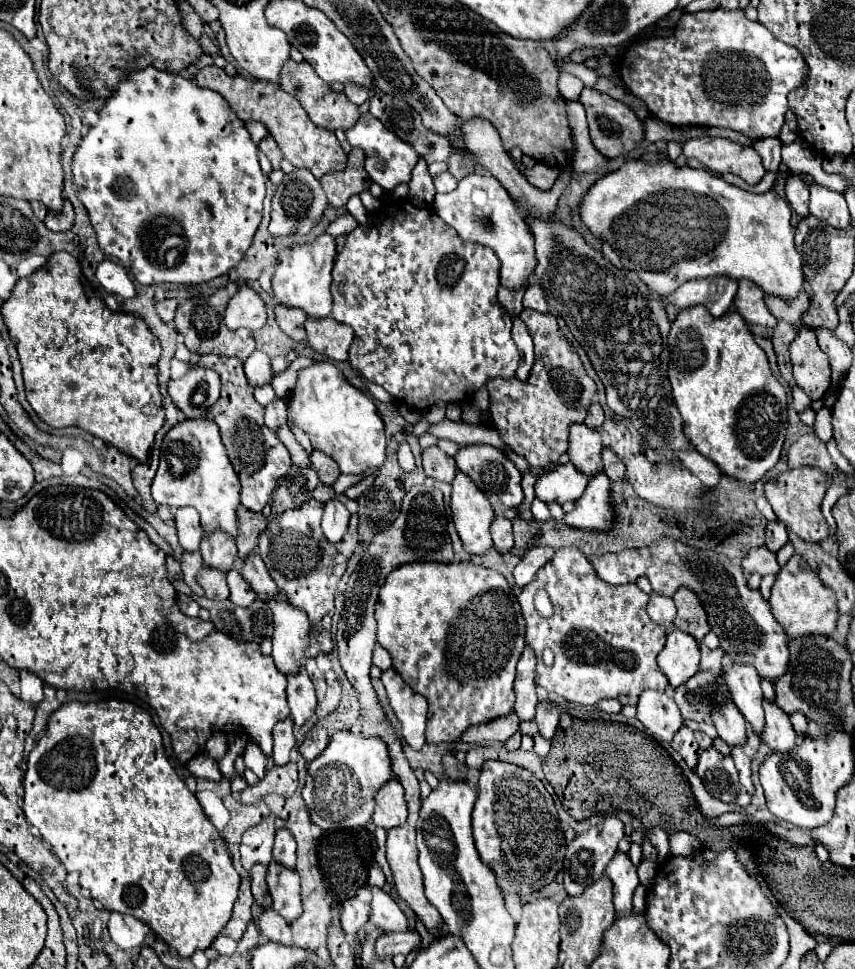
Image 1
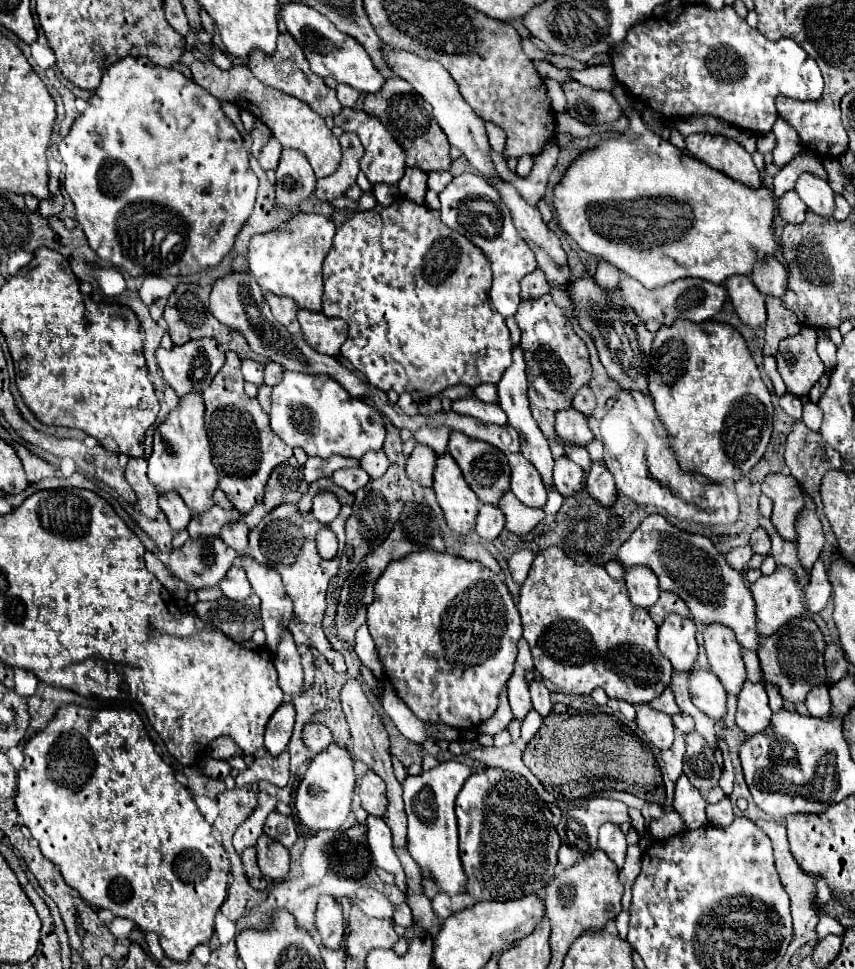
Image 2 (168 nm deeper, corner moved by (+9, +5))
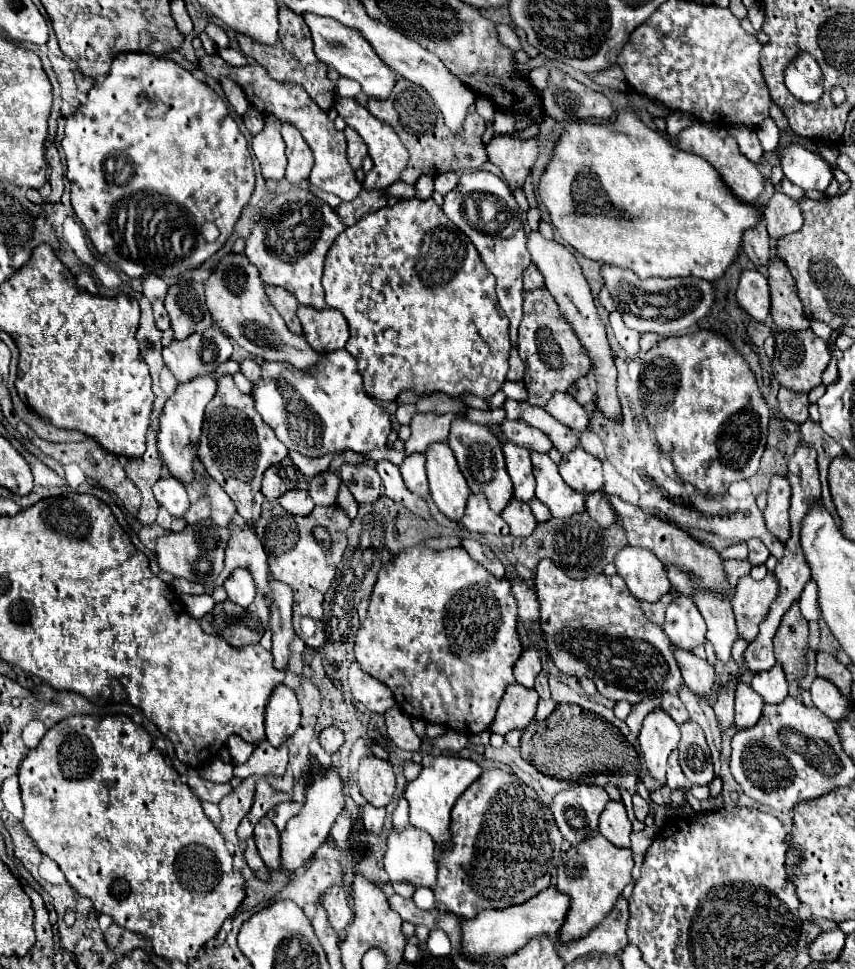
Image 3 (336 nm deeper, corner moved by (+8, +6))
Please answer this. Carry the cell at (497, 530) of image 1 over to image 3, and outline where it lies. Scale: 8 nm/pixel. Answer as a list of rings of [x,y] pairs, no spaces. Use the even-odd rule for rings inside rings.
[[[475,493],[467,499],[465,515],[461,517],[459,523],[461,523],[461,527],[475,531],[475,533],[509,535],[509,525],[489,509],[483,493]]]

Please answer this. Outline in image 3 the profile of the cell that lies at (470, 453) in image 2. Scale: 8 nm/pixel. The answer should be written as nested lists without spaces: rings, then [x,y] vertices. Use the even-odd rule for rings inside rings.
[[[457,417],[451,423],[451,431],[449,431],[449,439],[447,439],[449,447],[453,449],[459,469],[465,475],[469,489],[473,493],[483,493],[489,501],[489,507],[501,515],[501,511],[507,507],[507,503],[513,499],[513,483],[511,477],[505,469],[505,457],[501,451],[501,443],[499,439],[485,427],[485,425],[477,425],[467,421],[465,417]]]

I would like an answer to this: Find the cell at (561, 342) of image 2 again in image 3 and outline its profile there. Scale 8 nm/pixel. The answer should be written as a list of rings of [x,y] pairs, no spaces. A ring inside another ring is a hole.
[[[545,287],[523,291],[523,321],[519,327],[519,357],[525,363],[525,385],[529,391],[529,403],[545,407],[551,393],[567,391],[577,377],[589,373],[589,357],[581,349],[577,335],[561,317],[557,303]]]

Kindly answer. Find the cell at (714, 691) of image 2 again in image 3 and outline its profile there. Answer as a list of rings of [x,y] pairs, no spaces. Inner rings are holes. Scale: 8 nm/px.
[[[673,647],[673,655],[677,659],[677,665],[681,669],[685,685],[701,697],[709,697],[713,691],[713,681],[715,681],[715,671],[707,663],[707,659],[695,657],[691,651]]]

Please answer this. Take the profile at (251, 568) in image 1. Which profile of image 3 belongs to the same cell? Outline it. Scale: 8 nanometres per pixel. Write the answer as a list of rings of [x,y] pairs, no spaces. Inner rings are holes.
[[[205,477],[205,485],[207,485],[207,499],[211,505],[211,519],[217,525],[227,527],[237,513],[233,501],[227,497],[227,493],[221,489],[221,485],[213,477]]]

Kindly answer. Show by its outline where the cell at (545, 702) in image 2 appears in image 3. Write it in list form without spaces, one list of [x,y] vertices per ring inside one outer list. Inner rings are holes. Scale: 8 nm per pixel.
[[[541,671],[539,675],[537,675],[537,679],[535,679],[535,691],[539,693],[539,697],[541,699],[549,699],[551,695],[549,695],[549,683],[547,683],[547,675]]]

